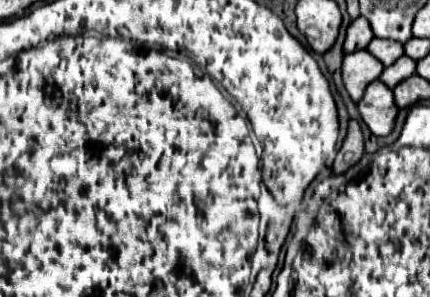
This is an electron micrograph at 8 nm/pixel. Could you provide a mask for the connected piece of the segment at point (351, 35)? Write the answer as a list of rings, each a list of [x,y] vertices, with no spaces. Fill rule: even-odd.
[[[358,16],[346,30],[346,40],[344,40],[344,52],[356,52],[356,50],[364,50],[366,44],[374,38],[374,34],[370,32],[370,24],[364,16]]]

